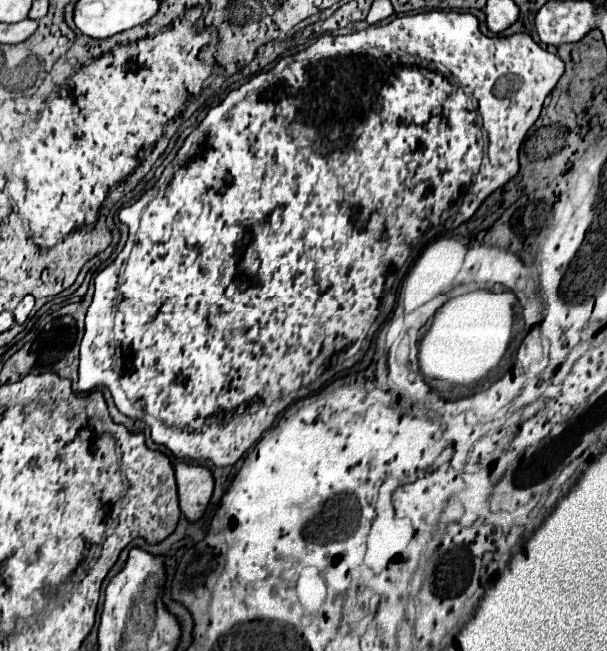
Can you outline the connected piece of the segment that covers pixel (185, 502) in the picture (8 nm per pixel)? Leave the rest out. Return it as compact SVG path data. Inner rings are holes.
M176 463L176 483L178 483L178 497L180 497L180 509L182 515L196 523L206 513L212 491L214 491L214 477L206 467L200 465L186 465Z

